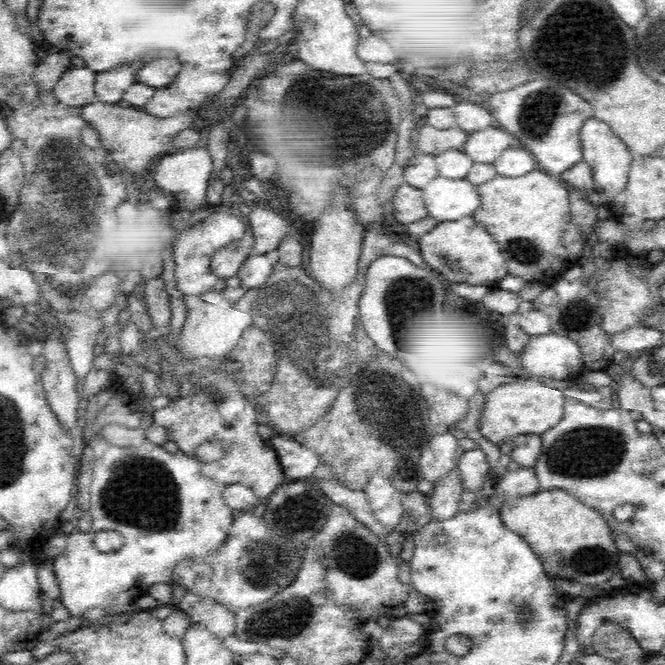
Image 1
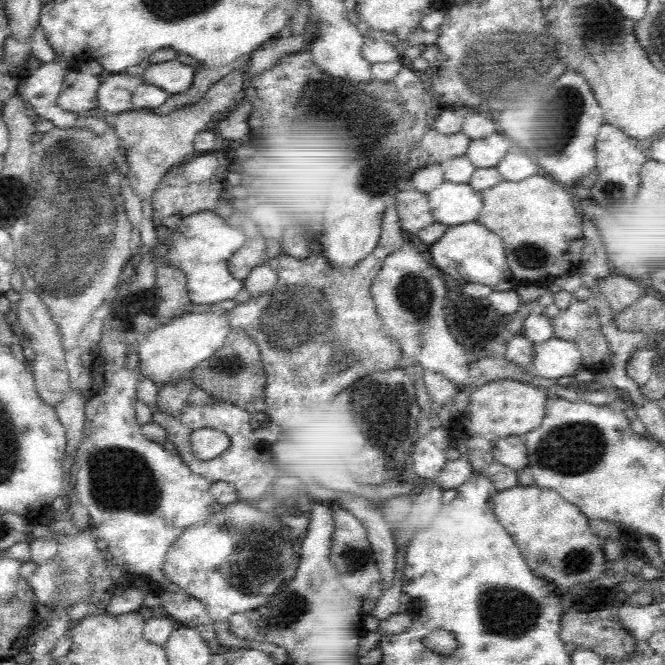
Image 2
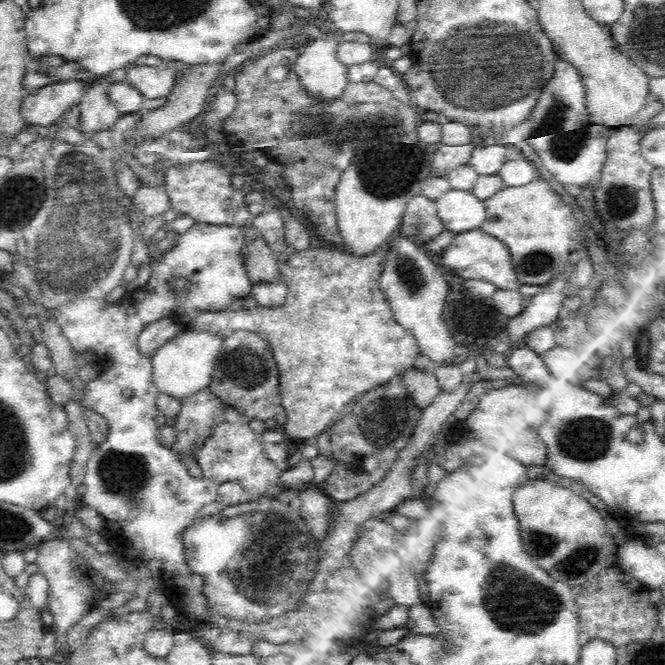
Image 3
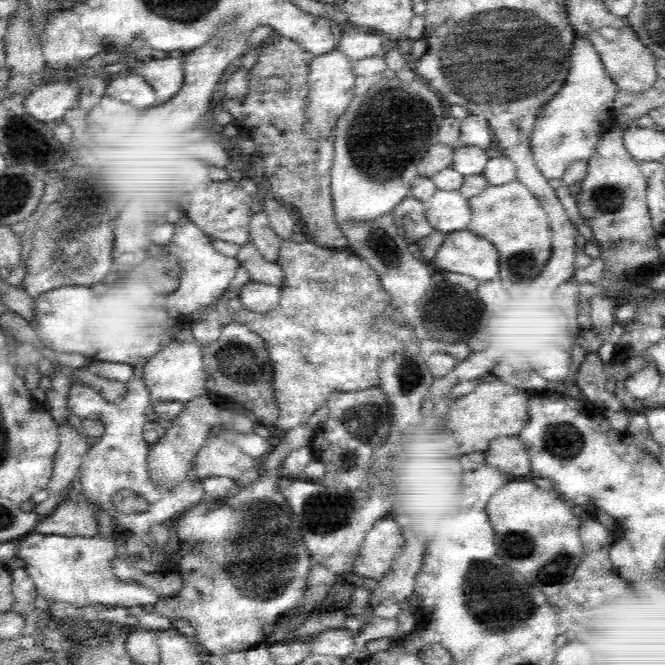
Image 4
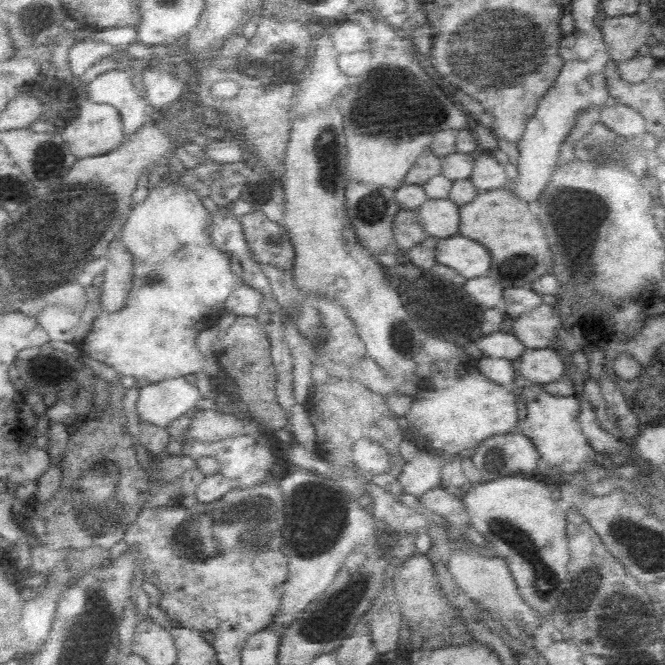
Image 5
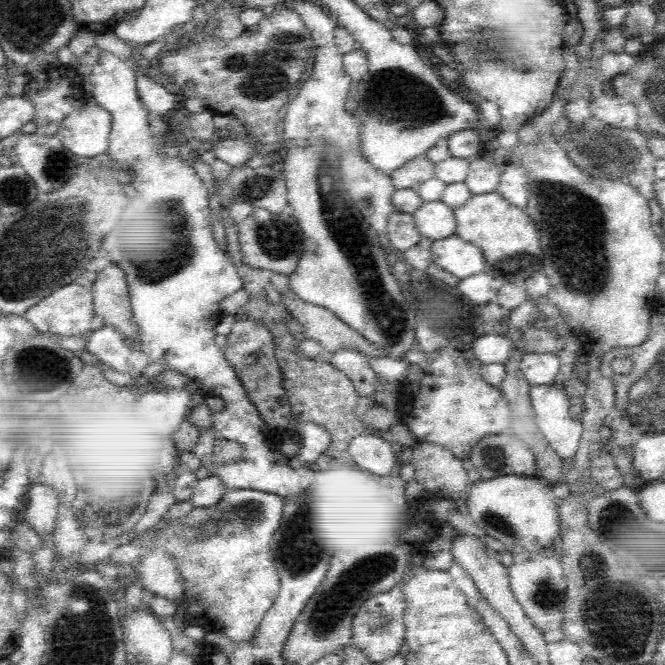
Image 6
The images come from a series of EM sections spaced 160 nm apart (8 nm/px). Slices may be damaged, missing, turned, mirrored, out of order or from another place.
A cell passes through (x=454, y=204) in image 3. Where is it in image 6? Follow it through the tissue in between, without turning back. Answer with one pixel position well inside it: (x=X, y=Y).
(x=435, y=220)

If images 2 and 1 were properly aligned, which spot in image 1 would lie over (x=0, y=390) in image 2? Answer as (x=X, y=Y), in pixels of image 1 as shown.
(x=10, y=392)

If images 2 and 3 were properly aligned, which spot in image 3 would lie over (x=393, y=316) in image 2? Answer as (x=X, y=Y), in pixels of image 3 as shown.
(x=402, y=320)

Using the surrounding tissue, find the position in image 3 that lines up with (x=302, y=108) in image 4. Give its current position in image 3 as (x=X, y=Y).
(x=285, y=113)

